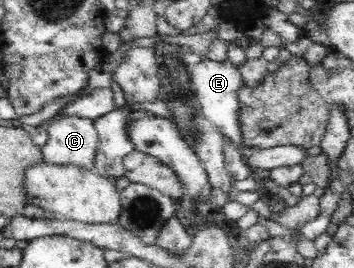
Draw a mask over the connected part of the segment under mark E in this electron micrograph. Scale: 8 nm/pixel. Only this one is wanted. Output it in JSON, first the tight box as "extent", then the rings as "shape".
{"extent":[188,58,249,159],"shape":[[[204,58],[195,66],[188,66],[195,92],[199,95],[199,104],[203,117],[211,121],[222,136],[226,136],[233,146],[241,153],[243,159],[249,158],[249,150],[241,137],[239,125],[239,88],[244,82],[238,68],[229,60],[226,62],[213,62]]]}

